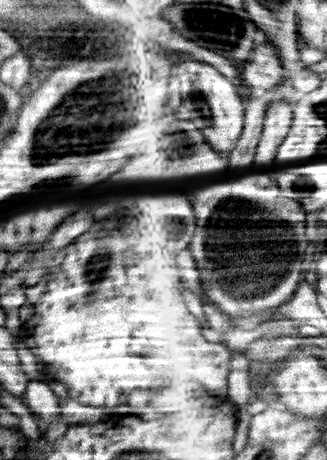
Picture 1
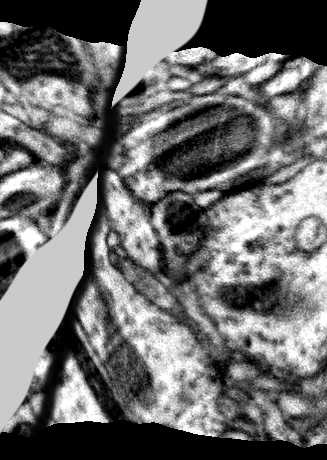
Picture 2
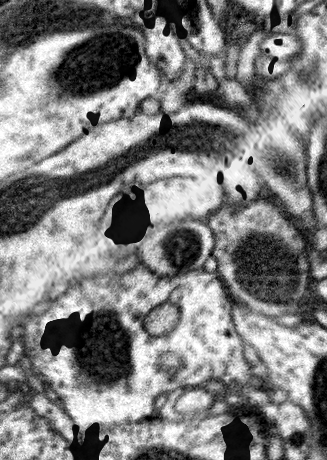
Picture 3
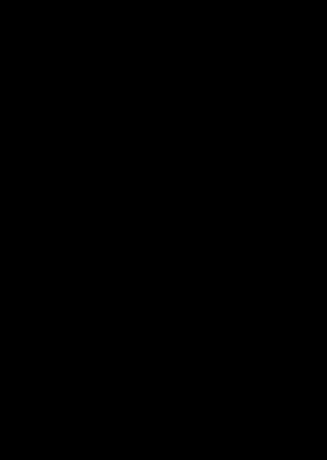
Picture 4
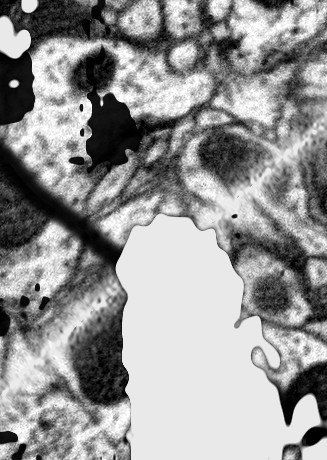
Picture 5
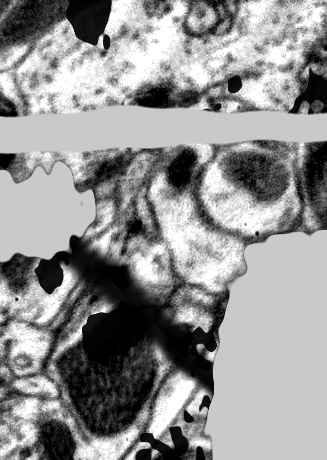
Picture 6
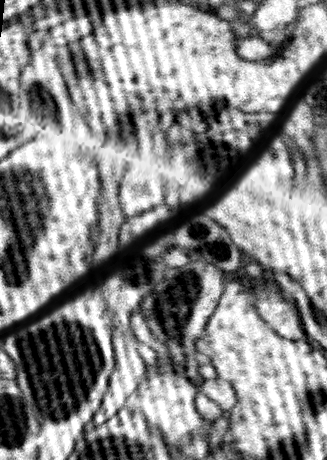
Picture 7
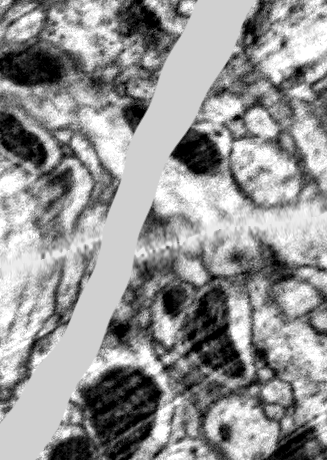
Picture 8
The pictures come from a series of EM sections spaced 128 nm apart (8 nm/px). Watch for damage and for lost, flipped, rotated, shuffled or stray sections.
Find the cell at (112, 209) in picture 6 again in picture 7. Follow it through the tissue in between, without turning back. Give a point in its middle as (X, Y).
(143, 187)

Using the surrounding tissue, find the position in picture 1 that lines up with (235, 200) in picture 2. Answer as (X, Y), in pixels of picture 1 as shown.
(184, 287)

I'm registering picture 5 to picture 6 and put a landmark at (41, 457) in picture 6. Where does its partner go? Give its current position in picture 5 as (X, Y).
(45, 457)

